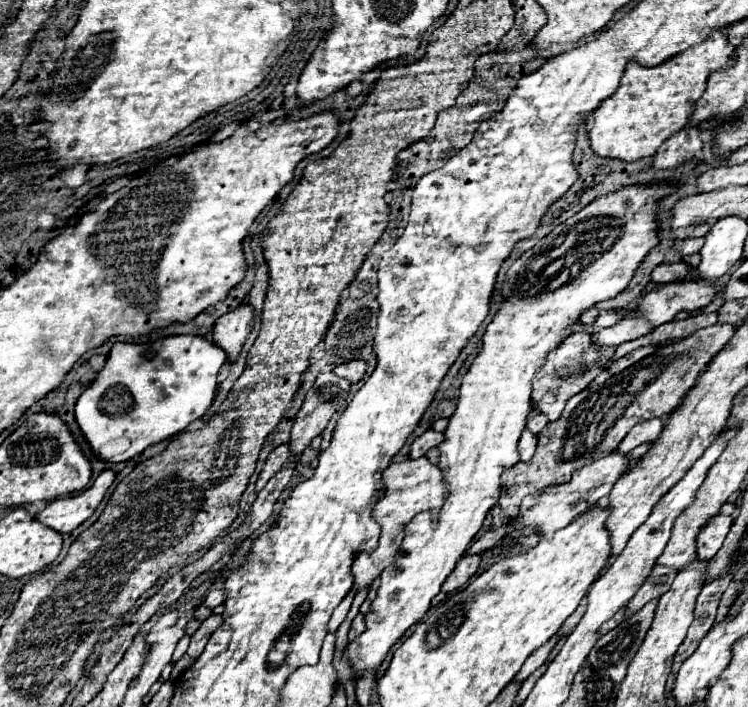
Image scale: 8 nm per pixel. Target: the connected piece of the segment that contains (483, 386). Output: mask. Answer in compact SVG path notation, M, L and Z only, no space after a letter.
M632 185L608 195L600 195L582 211L578 211L564 223L556 225L546 237L538 239L536 245L526 253L522 253L508 269L500 289L502 307L494 315L492 323L486 327L486 333L482 337L484 347L462 379L458 407L448 421L448 429L444 433L446 439L438 445L440 449L438 467L442 471L444 477L442 483L446 483L448 495L438 509L420 513L406 525L406 535L402 539L398 555L394 557L394 563L390 563L390 567L382 571L380 575L382 585L370 605L370 613L366 613L366 631L360 633L354 641L350 641L342 653L342 661L350 663L352 667L354 683L358 683L358 679L366 671L378 669L380 663L386 659L390 647L414 623L418 623L426 615L430 601L438 595L446 575L452 573L458 559L464 555L470 541L482 527L488 509L500 497L498 487L502 471L520 461L516 443L520 439L520 433L526 425L526 415L530 411L532 375L544 363L548 351L558 347L570 335L568 325L576 323L582 311L590 309L598 301L616 297L630 283L640 261L654 245L658 245L656 237L658 225L654 223L654 211L658 199L664 197L668 191L670 191L668 185L650 185L650 187Z

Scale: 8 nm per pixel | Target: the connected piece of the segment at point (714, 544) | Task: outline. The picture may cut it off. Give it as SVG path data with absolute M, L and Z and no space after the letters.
M716 515L700 533L698 533L698 559L712 559L716 551L722 547L732 525L732 517Z

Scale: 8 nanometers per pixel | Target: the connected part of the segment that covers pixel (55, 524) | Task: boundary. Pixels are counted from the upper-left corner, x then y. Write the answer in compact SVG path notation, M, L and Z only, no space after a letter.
M104 469L94 479L94 483L88 489L84 489L80 495L50 501L50 505L48 505L50 519L46 519L46 507L36 513L36 519L40 523L44 523L46 527L56 529L58 533L70 533L94 513L94 509L100 505L104 493L112 485L112 481L114 481L114 471Z

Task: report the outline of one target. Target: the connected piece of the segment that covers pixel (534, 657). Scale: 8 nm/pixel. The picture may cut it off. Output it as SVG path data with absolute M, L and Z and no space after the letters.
M554 635L552 639L548 639L548 643L544 643L540 649L536 649L536 651L526 659L526 663L522 665L522 669L518 671L518 677L514 677L514 679L518 679L518 683L522 683L528 675L532 675L532 673L546 661L546 657L548 657L548 653L552 651L552 647L556 645L556 641L558 641L558 635Z

